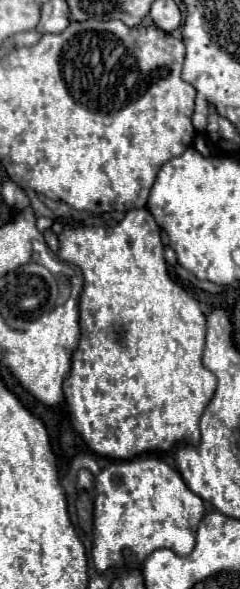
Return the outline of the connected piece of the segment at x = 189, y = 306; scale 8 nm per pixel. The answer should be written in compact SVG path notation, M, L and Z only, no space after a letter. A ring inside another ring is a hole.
M131 209L111 229L109 227L71 227L71 225L65 225L61 235L59 235L57 257L65 263L77 265L83 271L83 279L85 279L83 293L81 293L81 305L79 305L79 309L81 309L81 319L79 319L81 339L79 339L77 349L71 355L71 371L69 371L67 379L63 381L63 393L65 393L65 401L69 405L71 423L73 423L75 431L81 433L83 441L89 445L91 451L95 451L97 455L109 457L109 459L133 459L133 457L147 453L151 449L173 449L179 443L197 445L201 439L199 419L201 419L201 415L203 415L203 411L205 411L207 403L211 401L215 387L217 387L217 379L213 379L213 373L201 365L201 353L203 353L203 345L205 345L205 313L201 311L201 304L195 296L182 284L169 277L167 261L163 257L161 231L159 231L159 225L155 223L153 215L147 209Z

